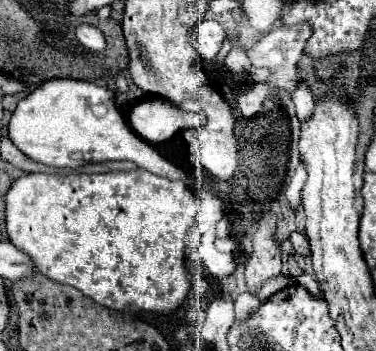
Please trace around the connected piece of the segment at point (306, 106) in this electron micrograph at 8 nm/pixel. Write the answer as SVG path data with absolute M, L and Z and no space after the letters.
M302 83L302 85L300 85L300 89L296 91L294 105L296 105L296 115L298 115L298 121L300 121L300 123L306 123L306 121L312 117L314 99L312 99L312 93L308 91L308 87L306 87L304 83Z

